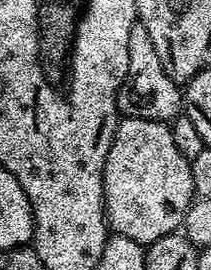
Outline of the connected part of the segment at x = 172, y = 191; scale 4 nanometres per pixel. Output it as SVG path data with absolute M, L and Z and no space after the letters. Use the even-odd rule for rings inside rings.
M123 118L116 126L116 134L104 164L104 214L108 217L111 232L147 247L183 226L184 216L193 200L192 167L182 151L174 147L171 128L163 121Z

